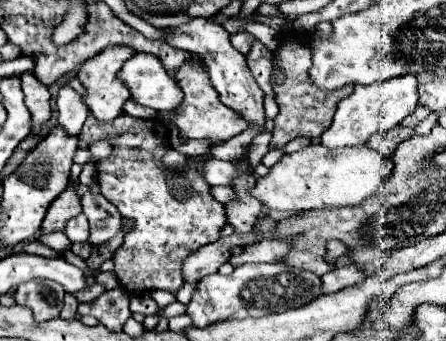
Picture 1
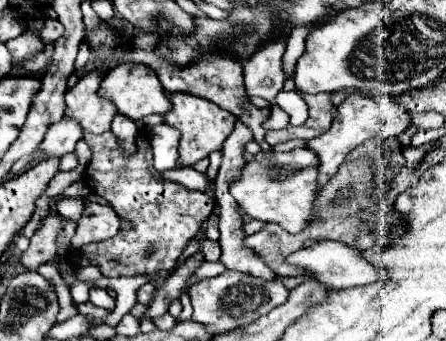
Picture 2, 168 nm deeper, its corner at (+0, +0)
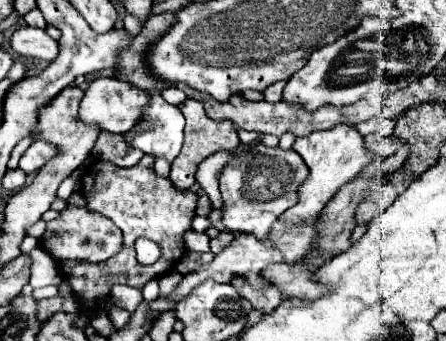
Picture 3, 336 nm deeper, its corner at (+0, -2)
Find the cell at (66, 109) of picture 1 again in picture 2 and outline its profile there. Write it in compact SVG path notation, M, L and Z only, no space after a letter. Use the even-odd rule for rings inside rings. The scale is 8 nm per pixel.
M62 120L56 122L48 128L42 144L38 146L38 150L30 156L22 156L16 164L12 166L12 176L22 174L32 162L40 162L46 158L62 158L68 152L74 152L76 142L82 138L82 128L78 128L78 124L74 124L74 120Z

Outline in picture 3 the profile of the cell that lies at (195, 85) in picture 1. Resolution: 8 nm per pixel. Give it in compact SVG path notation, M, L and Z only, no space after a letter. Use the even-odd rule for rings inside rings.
M186 100L178 106L186 118L186 128L184 128L184 148L182 152L178 154L178 158L172 162L172 170L170 170L170 180L172 184L178 188L178 190L188 190L192 184L194 184L194 174L196 174L196 168L202 160L206 160L208 156L220 152L220 150L232 150L240 144L240 138L238 138L238 132L234 128L232 122L214 122L212 118L208 118L208 114L204 112L204 106L202 102L198 100Z

